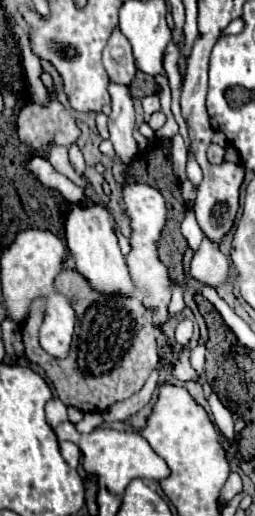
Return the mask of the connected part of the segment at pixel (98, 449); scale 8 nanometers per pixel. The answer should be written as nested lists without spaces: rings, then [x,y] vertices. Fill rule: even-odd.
[[[69,421],[62,422],[54,432],[59,442],[70,440],[80,446],[82,468],[88,474],[90,482],[102,488],[102,480],[104,480],[104,488],[116,496],[122,496],[124,488],[134,478],[162,480],[170,474],[166,462],[150,448],[150,444],[138,432],[118,432],[118,430],[100,428],[100,430],[92,430],[90,434],[80,434]]]

